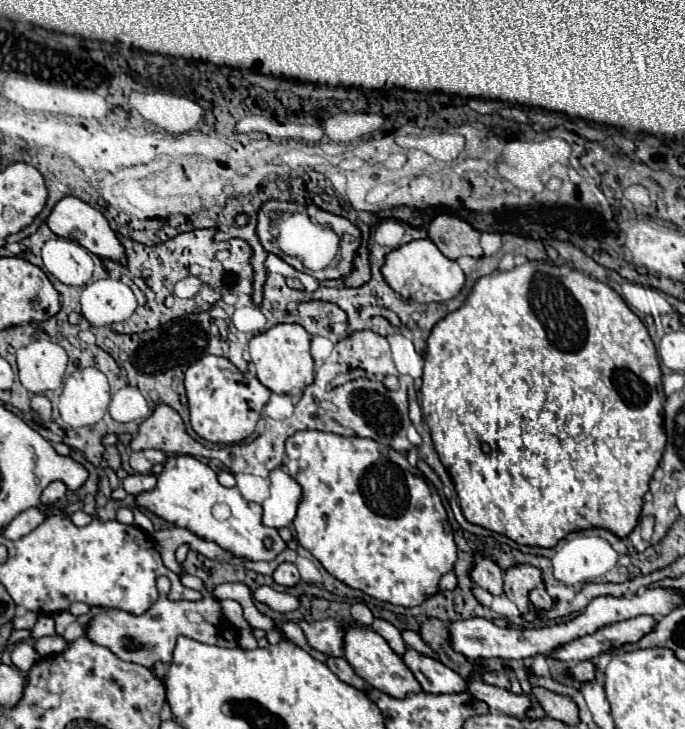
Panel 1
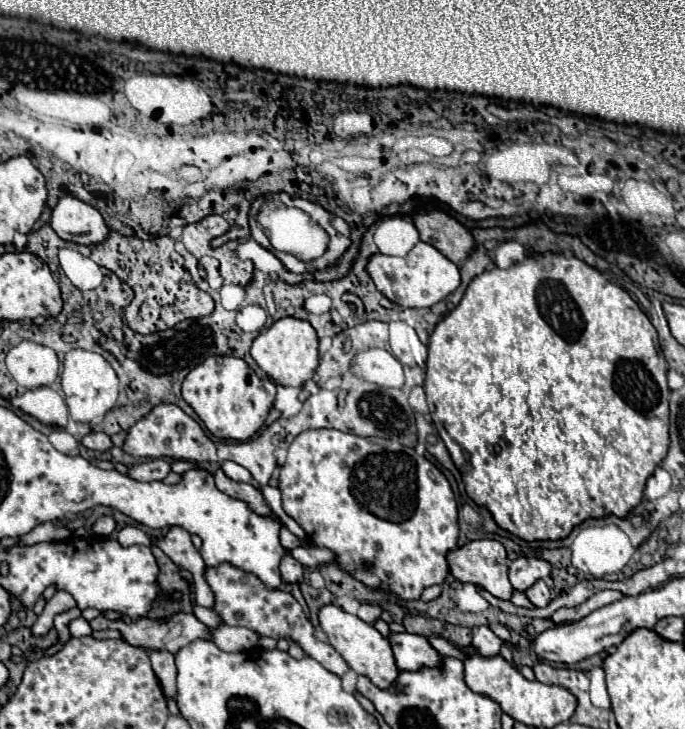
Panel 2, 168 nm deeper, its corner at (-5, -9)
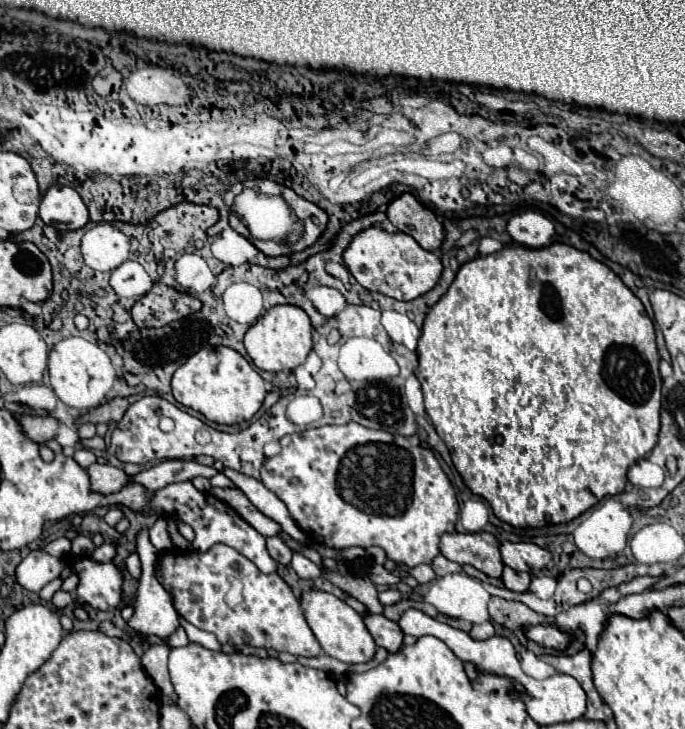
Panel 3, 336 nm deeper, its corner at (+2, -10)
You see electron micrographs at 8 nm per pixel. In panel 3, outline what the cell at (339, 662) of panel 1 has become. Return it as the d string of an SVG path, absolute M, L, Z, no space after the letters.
M216 544L206 552L196 550L186 552L178 548L160 552L154 564L154 574L158 582L166 588L166 592L172 594L174 608L178 610L178 614L196 628L214 634L220 644L234 644L234 646L248 644L266 650L272 648L276 652L290 652L294 656L318 656L322 650L302 616L300 604L292 594L292 588L276 572L272 574L260 572L254 562L250 562L248 558L244 558L240 552L236 552L226 544Z

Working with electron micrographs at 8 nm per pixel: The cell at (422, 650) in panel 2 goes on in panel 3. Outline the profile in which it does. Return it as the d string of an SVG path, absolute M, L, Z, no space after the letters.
M368 612L364 616L364 624L378 646L386 648L388 652L396 652L402 648L402 636L404 634L402 634L400 626L396 626L396 622L388 620L384 614Z

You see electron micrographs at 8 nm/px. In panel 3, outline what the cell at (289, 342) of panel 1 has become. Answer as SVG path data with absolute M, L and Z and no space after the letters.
M278 304L272 306L262 318L258 318L246 332L244 346L252 362L260 370L268 372L282 372L282 370L294 370L304 362L308 352L312 350L312 324L308 314L294 304Z

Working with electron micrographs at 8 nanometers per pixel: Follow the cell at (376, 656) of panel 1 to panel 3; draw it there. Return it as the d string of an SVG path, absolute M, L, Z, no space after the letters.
M308 590L300 598L300 608L304 612L304 618L310 626L310 630L314 632L316 640L320 642L322 650L328 656L342 660L346 664L362 664L362 662L372 660L372 656L376 652L374 638L368 634L368 628L364 626L362 616L354 608L350 608L344 600L336 598L330 592L324 592L324 590Z

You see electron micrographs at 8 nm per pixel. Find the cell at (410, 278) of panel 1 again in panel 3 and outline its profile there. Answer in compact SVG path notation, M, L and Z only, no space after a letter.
M374 224L358 232L342 254L350 274L370 292L382 292L396 300L414 300L434 288L442 274L440 258L424 250L412 236L404 232L388 232Z

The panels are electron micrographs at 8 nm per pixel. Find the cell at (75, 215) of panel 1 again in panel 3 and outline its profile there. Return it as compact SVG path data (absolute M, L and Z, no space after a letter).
M50 186L40 202L40 218L58 230L78 230L88 224L88 208L70 186Z

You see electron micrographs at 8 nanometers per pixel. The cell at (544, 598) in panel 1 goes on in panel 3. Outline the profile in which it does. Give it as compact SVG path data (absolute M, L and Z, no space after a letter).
M504 566L504 572L502 572L500 580L504 582L504 586L506 586L508 590L526 592L526 590L528 590L528 584L530 584L530 574L528 574L528 572L516 572L516 570L512 570L510 566Z

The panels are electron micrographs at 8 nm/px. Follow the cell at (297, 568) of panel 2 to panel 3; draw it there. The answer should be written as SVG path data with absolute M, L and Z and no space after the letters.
M270 536L266 538L266 546L268 546L268 552L270 556L280 562L280 564L290 564L290 558L292 558L292 550L278 538L278 536Z

